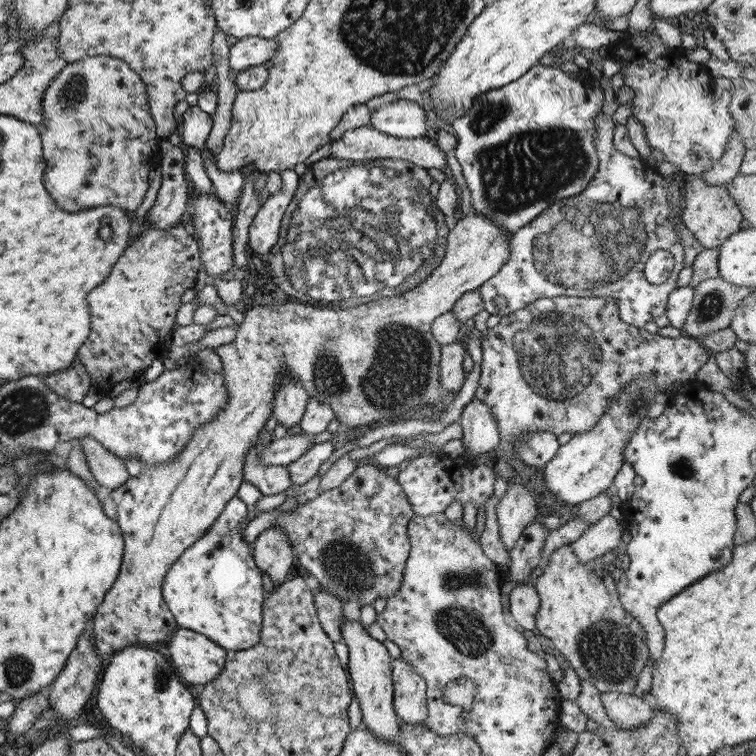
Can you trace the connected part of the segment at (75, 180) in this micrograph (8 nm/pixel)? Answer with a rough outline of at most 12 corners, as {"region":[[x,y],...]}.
{"region":[[120,58],[42,96],[43,186],[65,212],[134,211],[160,158]]}

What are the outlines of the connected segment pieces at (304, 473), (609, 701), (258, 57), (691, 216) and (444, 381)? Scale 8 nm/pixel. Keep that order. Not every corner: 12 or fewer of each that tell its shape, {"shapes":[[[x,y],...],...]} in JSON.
{"shapes":[[[330,441],[309,447],[287,464],[293,486],[312,485],[333,450]],[[600,694],[605,714],[633,732],[652,717],[641,698]],[[238,39],[229,47],[228,70],[262,65],[275,56],[273,39]],[[684,179],[681,222],[703,249],[740,230],[725,185]],[[465,346],[440,347],[442,397],[463,382]]]}

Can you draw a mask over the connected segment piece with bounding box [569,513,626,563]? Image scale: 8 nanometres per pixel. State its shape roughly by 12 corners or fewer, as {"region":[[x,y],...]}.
{"region":[[607,513],[569,544],[580,563],[622,547],[624,523]]}

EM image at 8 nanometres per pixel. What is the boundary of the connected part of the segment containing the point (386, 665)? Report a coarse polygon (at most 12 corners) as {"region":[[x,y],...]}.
{"region":[[343,616],[342,642],[361,726],[396,744],[391,665],[359,619]]}

